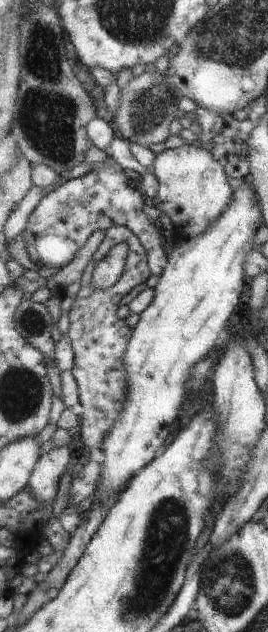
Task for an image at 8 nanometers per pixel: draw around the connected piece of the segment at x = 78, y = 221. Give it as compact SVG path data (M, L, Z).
M108 160L108 166L89 172L86 176L67 182L61 189L54 191L44 198L29 218L29 225L23 228L24 238L32 260L37 267L46 268L47 272L60 270L71 264L88 244L98 230L108 231L115 225L129 227L141 240L149 255L152 273L162 276L169 264L168 252L164 246L165 238L162 235L162 226L150 220L144 210L146 197L141 191L141 182L129 178L127 172L116 163Z

